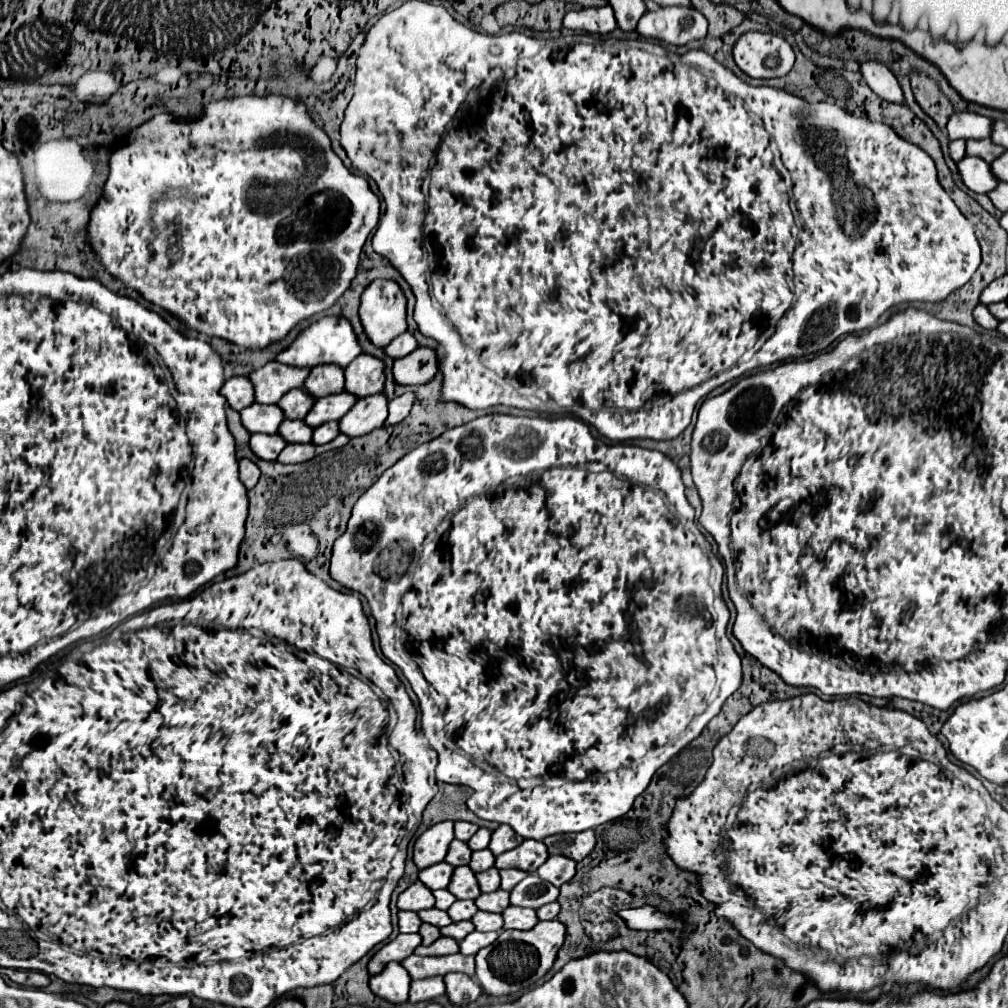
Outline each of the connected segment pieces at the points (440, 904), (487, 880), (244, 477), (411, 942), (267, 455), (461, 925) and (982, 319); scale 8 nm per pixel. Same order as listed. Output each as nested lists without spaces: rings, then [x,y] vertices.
[[[438,889],[438,891],[434,891],[434,897],[436,897],[436,907],[442,909],[442,911],[448,911],[448,907],[456,901],[456,897],[454,897],[448,889]]]
[[[490,867],[488,871],[476,873],[476,879],[478,879],[478,885],[480,885],[482,893],[490,893],[490,891],[500,889],[500,875],[498,875],[496,867]]]
[[[240,459],[240,481],[242,481],[248,489],[252,489],[252,487],[256,487],[258,479],[260,479],[260,469],[258,469],[258,465],[256,465],[254,461],[250,461],[250,459]]]
[[[410,933],[410,935],[398,935],[394,941],[386,943],[368,963],[368,971],[370,975],[380,973],[390,961],[402,961],[408,955],[414,953],[414,949],[420,945],[422,937],[418,933]]]
[[[254,433],[250,437],[250,447],[252,451],[262,457],[262,459],[276,459],[280,455],[280,451],[286,447],[286,441],[284,437],[280,437],[278,433],[276,435],[264,435],[264,433]]]
[[[458,921],[458,923],[450,923],[450,925],[446,925],[446,927],[442,927],[440,929],[440,933],[442,935],[446,935],[446,937],[452,937],[452,939],[456,939],[456,941],[462,941],[468,933],[472,933],[474,931],[474,925],[470,923],[470,921]]]
[[[978,305],[978,307],[974,309],[974,319],[976,319],[976,323],[980,323],[984,329],[996,329],[996,327],[1000,325],[1000,321],[988,311],[986,305]]]

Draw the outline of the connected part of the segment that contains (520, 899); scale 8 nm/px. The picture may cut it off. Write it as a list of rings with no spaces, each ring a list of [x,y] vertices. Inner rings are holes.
[[[532,873],[510,891],[510,903],[518,905],[518,907],[538,909],[546,903],[556,901],[558,895],[560,895],[558,887],[554,887],[552,883],[540,879],[536,873]]]

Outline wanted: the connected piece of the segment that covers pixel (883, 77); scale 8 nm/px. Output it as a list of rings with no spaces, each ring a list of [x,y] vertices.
[[[868,61],[860,69],[862,69],[862,75],[864,75],[864,81],[868,83],[868,87],[876,95],[880,95],[882,99],[886,99],[890,103],[906,105],[904,91],[900,87],[898,79],[892,75],[892,71],[886,65],[882,65],[878,61]]]

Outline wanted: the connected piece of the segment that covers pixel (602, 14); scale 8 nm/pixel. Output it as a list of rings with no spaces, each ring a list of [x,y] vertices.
[[[606,5],[606,7],[598,7],[598,9],[580,9],[580,11],[566,13],[564,27],[570,31],[608,35],[618,27],[618,23],[612,13],[612,7]]]

